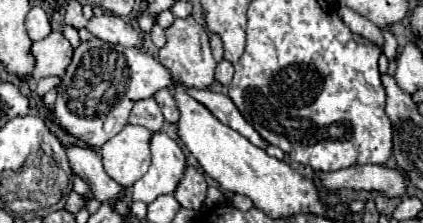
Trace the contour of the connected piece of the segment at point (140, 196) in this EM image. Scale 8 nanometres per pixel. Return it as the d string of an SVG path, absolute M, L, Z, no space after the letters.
M154 133L150 139L152 163L142 179L130 187L132 201L152 203L158 195L172 193L184 173L186 157L180 145L166 133Z

